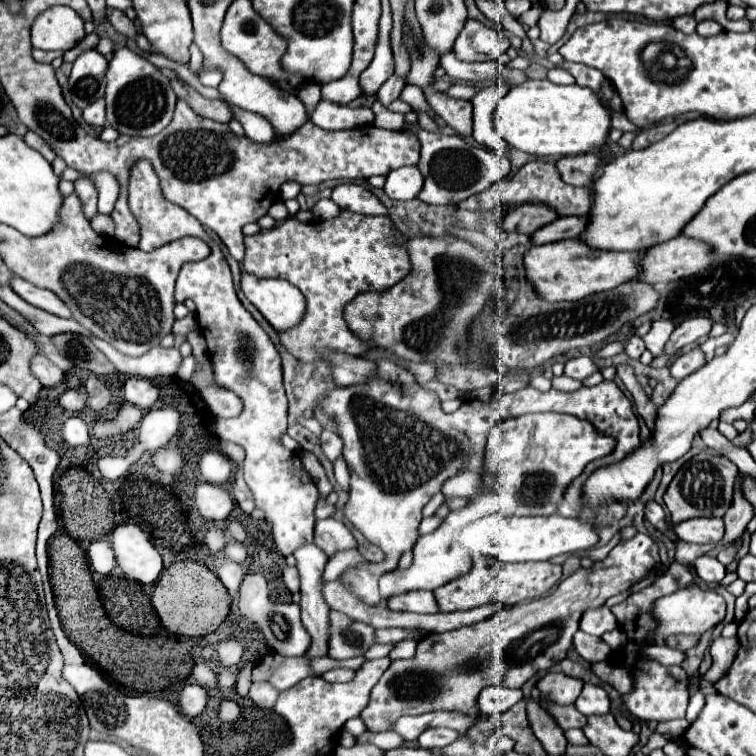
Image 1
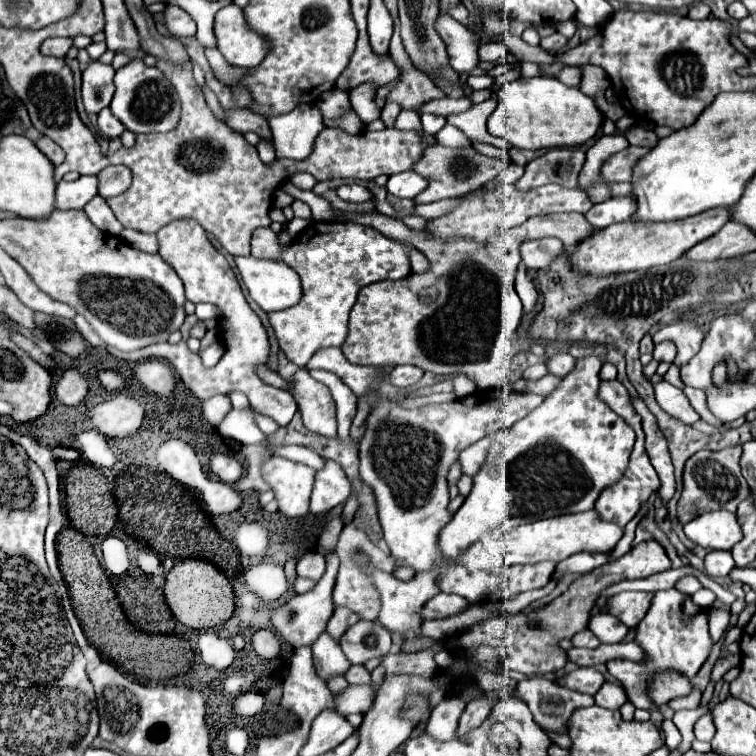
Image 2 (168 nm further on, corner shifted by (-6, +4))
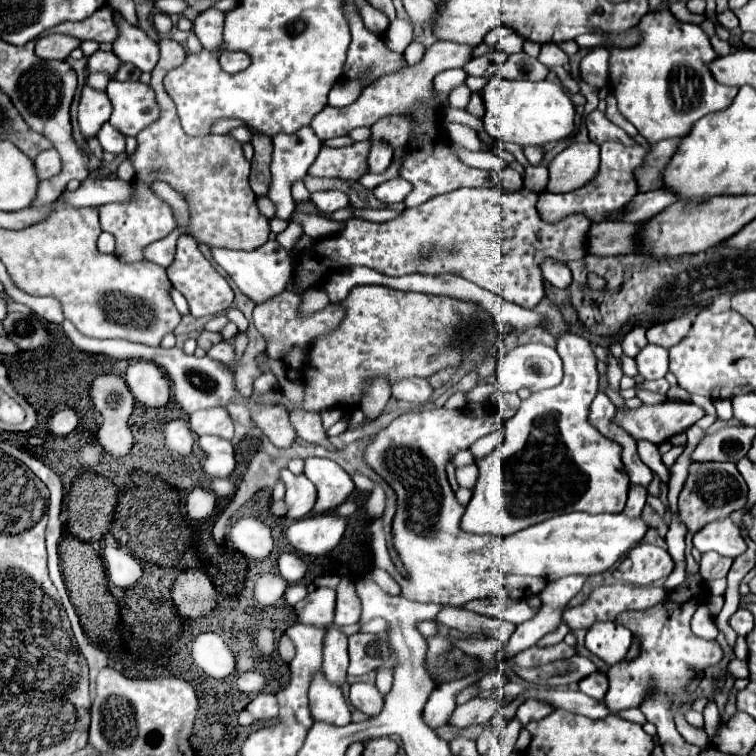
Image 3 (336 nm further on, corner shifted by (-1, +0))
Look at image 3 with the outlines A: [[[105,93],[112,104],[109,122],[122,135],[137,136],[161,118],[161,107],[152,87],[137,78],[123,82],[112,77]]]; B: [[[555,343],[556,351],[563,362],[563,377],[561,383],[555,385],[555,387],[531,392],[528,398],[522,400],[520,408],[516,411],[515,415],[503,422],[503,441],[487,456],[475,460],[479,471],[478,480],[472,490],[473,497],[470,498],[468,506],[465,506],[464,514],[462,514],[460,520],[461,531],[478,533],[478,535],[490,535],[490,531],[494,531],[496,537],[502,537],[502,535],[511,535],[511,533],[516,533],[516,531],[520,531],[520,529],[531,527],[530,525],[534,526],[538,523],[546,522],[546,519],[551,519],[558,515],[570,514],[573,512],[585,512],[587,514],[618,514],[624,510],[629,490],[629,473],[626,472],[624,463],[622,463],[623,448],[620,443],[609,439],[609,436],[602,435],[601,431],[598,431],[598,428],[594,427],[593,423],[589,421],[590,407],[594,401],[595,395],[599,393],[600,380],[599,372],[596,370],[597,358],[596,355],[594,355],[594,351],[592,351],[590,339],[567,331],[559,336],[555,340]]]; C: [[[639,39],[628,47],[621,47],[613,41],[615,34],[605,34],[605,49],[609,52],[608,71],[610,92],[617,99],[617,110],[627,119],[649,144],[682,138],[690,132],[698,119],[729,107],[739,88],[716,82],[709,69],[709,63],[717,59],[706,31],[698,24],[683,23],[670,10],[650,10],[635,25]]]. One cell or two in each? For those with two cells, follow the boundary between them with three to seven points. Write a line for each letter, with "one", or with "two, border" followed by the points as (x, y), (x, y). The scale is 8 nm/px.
A: one
B: one
C: one

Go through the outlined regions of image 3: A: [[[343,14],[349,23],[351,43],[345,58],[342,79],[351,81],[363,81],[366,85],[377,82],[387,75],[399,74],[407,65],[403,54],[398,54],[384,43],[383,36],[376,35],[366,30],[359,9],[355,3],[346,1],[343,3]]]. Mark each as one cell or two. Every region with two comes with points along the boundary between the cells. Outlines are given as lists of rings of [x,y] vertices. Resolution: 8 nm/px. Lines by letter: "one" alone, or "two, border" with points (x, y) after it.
A: one

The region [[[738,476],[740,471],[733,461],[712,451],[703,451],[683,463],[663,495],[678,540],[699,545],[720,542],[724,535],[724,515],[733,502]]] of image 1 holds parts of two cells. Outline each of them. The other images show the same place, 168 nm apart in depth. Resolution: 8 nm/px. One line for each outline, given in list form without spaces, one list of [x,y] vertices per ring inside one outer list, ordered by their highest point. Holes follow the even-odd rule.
[[[703,451],[691,457],[677,471],[663,495],[665,510],[670,515],[670,520],[675,524],[701,517],[724,518],[733,502],[734,485],[738,476],[740,471],[737,465],[716,452]]]
[[[701,517],[674,524],[678,540],[690,544],[714,544],[724,535],[724,518]]]

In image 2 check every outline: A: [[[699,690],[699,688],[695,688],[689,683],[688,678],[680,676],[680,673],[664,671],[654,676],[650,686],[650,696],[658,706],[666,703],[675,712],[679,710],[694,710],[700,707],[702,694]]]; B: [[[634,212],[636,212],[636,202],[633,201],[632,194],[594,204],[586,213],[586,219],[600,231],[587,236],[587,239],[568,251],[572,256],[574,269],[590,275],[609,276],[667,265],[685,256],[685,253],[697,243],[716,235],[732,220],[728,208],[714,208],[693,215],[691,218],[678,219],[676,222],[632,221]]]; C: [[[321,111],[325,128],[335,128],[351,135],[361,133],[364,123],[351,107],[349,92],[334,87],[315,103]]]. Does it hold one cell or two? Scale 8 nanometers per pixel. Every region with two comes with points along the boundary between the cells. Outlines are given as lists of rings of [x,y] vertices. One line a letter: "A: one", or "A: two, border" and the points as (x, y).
A: two, border (693, 687), (688, 695), (673, 698), (667, 703)
B: two, border (631, 220), (625, 219), (614, 222), (600, 230)
C: two, border (351, 108), (347, 108), (335, 118), (323, 119)

